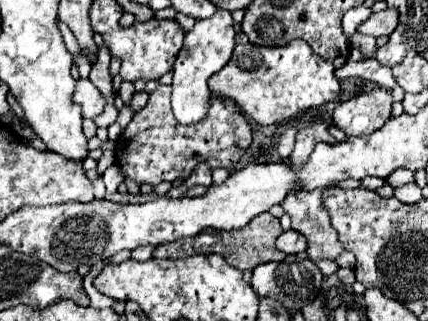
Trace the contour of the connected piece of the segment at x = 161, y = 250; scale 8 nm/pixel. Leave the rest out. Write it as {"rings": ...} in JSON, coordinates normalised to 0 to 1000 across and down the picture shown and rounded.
{"rings":[[[610,664],[600,676],[591,676],[591,688],[582,701],[572,701],[572,713],[558,720],[512,720],[512,713],[479,713],[465,732],[451,738],[432,738],[432,745],[414,745],[395,763],[371,763],[357,782],[357,801],[367,807],[423,807],[423,801],[442,801],[442,794],[460,794],[460,788],[512,788],[526,801],[526,813],[563,844],[572,838],[596,838],[610,819],[629,819],[629,813],[657,813],[666,794],[643,769],[643,745],[657,732],[657,701],[652,682],[629,670],[629,664]]]}

